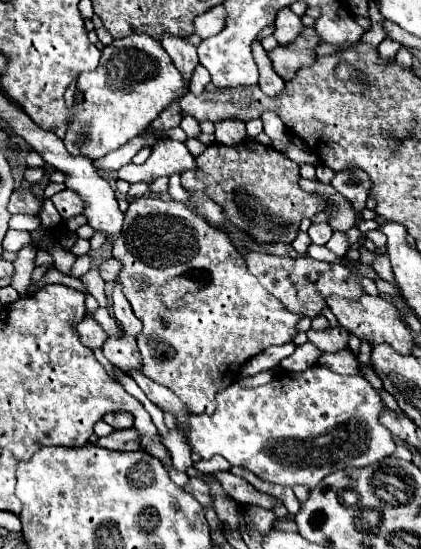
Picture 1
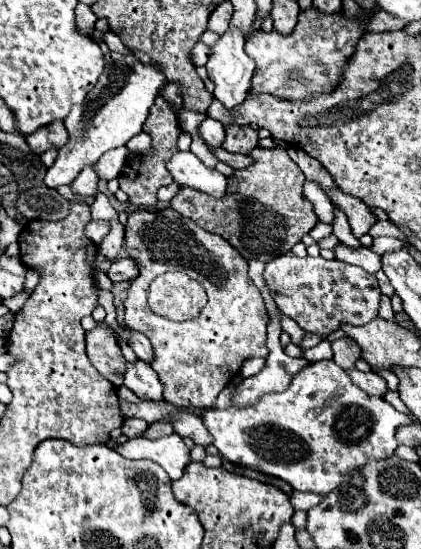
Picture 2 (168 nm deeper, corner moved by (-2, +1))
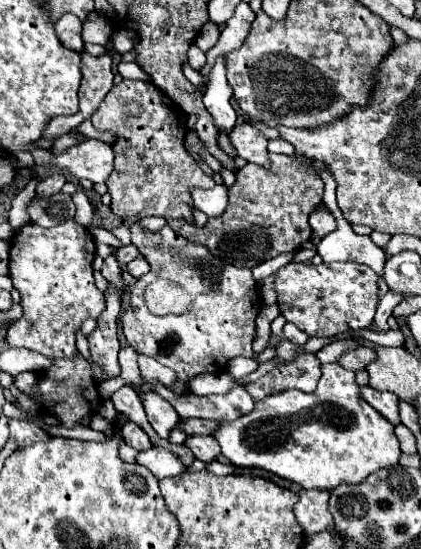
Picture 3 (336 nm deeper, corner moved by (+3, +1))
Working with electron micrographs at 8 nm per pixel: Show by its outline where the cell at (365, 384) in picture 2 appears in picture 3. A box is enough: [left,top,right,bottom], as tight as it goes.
[361,385,399,425]

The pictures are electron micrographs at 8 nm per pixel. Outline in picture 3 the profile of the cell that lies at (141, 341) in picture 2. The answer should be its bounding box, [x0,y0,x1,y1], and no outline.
[137,355,175,387]

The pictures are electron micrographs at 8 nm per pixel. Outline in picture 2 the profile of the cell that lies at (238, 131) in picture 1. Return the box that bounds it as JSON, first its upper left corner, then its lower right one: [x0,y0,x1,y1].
[224,125,258,155]

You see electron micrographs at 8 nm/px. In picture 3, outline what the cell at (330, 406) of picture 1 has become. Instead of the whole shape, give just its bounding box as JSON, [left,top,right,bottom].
[213,363,401,491]

